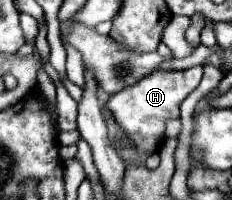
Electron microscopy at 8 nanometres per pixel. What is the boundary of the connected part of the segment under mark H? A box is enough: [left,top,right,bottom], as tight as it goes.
[106,67,202,153]

